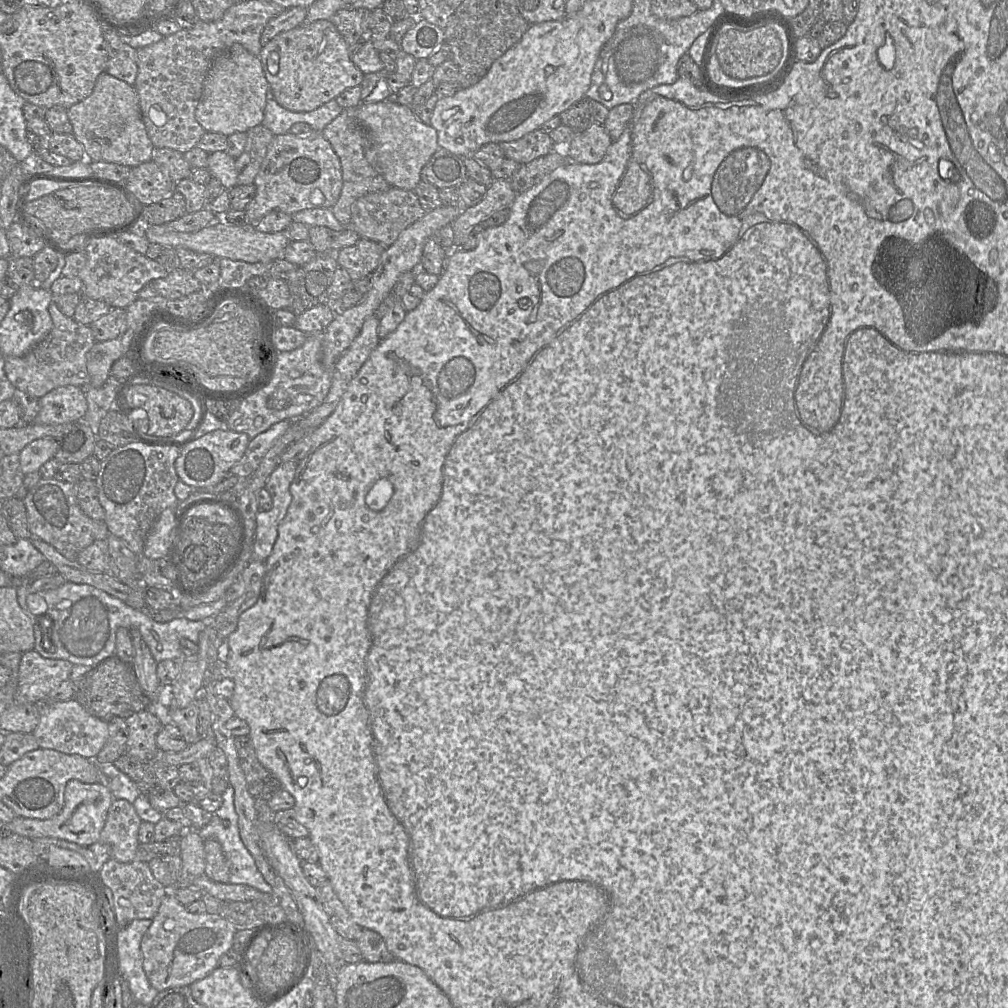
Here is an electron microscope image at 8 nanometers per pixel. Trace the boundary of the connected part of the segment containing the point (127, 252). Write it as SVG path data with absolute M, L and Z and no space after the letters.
M117 237L93 238L78 253L65 257L61 276L77 277L83 282L81 295L106 302L112 308L127 308L148 283L164 278L169 271L163 265L123 244Z

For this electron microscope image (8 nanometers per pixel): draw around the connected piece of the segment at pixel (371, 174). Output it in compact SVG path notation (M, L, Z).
M343 110L321 133L339 157L342 168L341 193L331 210L342 225L349 226L351 206L357 199L370 193L386 191L391 186L368 162L366 158L367 132L352 118L352 110Z

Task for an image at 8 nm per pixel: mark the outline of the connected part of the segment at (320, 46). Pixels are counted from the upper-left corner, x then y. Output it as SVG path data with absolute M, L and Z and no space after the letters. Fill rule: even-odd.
M318 20L311 24L301 24L289 31L281 32L265 44L259 54L265 78L280 106L292 112L310 112L335 99L348 88L360 86L364 74L354 65L349 56L349 45L330 20ZM271 53L279 57L279 71L272 74L268 69Z

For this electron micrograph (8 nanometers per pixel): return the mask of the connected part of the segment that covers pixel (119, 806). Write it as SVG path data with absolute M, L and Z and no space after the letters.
M125 799L112 801L99 836L99 842L110 847L111 858L122 863L136 859L136 850L140 844L138 831L141 822L133 804Z

